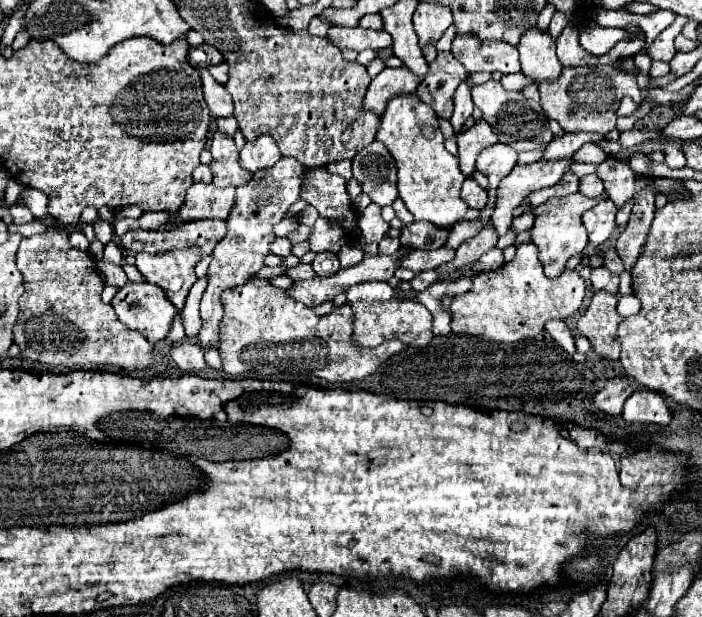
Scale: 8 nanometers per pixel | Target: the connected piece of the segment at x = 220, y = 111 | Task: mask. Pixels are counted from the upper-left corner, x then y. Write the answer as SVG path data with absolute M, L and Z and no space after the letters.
M199 70L203 76L203 94L205 94L205 102L211 110L213 116L221 118L221 116L231 116L233 114L233 100L231 94L227 94L225 86L221 86L219 82L213 80L213 76L209 74L209 70Z

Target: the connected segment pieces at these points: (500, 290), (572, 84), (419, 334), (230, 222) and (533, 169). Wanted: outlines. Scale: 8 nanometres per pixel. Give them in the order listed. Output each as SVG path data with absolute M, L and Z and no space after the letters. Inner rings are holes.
M529 244L529 256L531 262L507 262L497 270L479 272L471 278L473 286L469 292L457 296L451 302L451 330L457 334L471 334L485 340L495 342L518 342L523 338L532 338L541 333L545 328L545 322L549 320L565 320L567 316L573 316L585 298L585 282L575 270L561 274L561 278L547 278L543 274L541 262L537 258L537 246Z
M613 66L563 68L563 74L557 82L539 84L539 94L543 112L565 132L597 132L603 136L615 128L615 110L619 108L619 100L623 96L631 96L637 104L641 104L645 98L635 82L635 76L627 72L615 72ZM607 102L609 108L605 108Z
M363 282L357 286L351 286L347 290L347 302L353 306L355 322L353 322L353 340L367 348L367 346L379 346L385 340L401 340L405 346L425 346L429 344L433 332L431 332L431 314L423 304L417 302L397 302L395 300L395 288L391 288L387 282Z
M281 158L275 166L267 170L259 170L253 174L251 182L247 186L237 188L235 194L235 204L229 212L227 218L227 234L217 242L213 250L213 260L207 270L207 290L201 298L201 320L203 328L197 336L197 344L201 348L217 348L221 330L219 322L223 318L223 304L221 304L221 294L223 290L229 290L231 286L241 286L243 282L253 280L255 272L259 272L265 264L265 256L269 254L269 246L275 242L273 226L281 222L289 208L299 200L301 192L301 182L299 174L303 172L303 164L295 162L295 158Z
M573 158L551 160L551 162L535 162L527 166L515 166L497 188L497 204L491 216L493 230L503 236L513 220L513 210L519 208L523 198L535 190L557 184L563 178L565 168L573 162Z

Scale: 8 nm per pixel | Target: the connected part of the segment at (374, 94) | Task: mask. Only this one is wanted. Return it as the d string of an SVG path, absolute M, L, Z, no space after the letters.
M405 66L401 68L383 68L383 72L371 80L367 94L363 96L363 110L373 112L375 116L383 116L387 102L395 96L413 94L419 86L415 74L411 74Z

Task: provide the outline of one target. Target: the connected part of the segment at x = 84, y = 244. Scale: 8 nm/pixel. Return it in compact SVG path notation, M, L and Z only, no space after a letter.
M79 228L79 230L73 230L73 232L69 234L69 242L71 242L71 246L73 246L73 248L89 250L89 240L85 238L85 234L83 234L83 230L81 230L81 228Z

